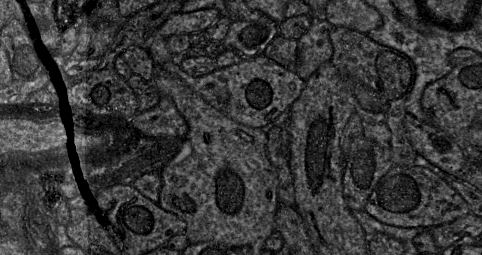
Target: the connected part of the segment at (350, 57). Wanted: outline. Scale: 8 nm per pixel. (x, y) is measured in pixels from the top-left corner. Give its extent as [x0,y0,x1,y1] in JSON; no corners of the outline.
[330,27,418,165]

